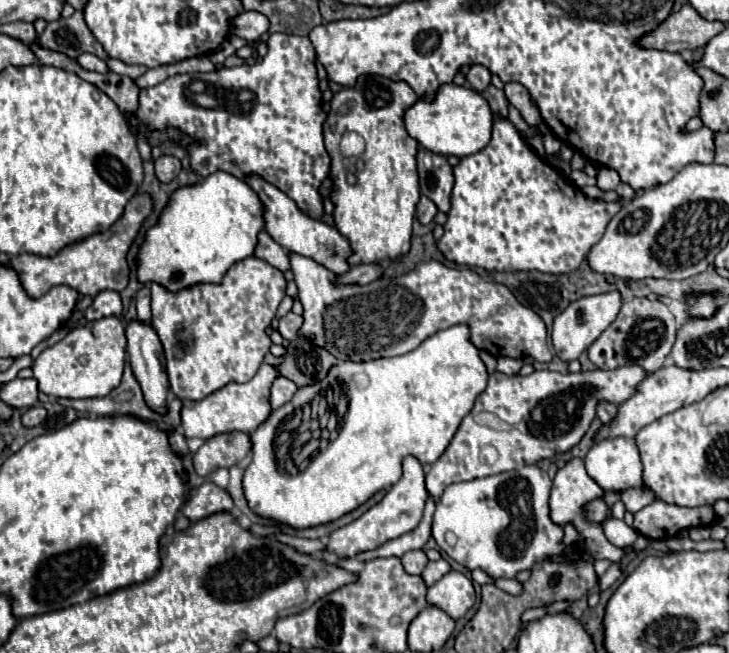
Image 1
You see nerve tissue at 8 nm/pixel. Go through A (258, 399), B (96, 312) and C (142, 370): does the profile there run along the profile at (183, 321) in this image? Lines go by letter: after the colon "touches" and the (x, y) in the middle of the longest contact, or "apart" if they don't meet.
A: touches (228, 383)
B: apart
C: touches (164, 357)

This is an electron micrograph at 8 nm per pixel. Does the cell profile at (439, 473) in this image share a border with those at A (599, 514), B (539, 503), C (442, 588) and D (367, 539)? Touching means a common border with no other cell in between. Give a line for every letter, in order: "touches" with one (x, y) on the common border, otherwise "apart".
A: apart
B: touches (482, 476)
C: apart
D: touches (424, 483)

